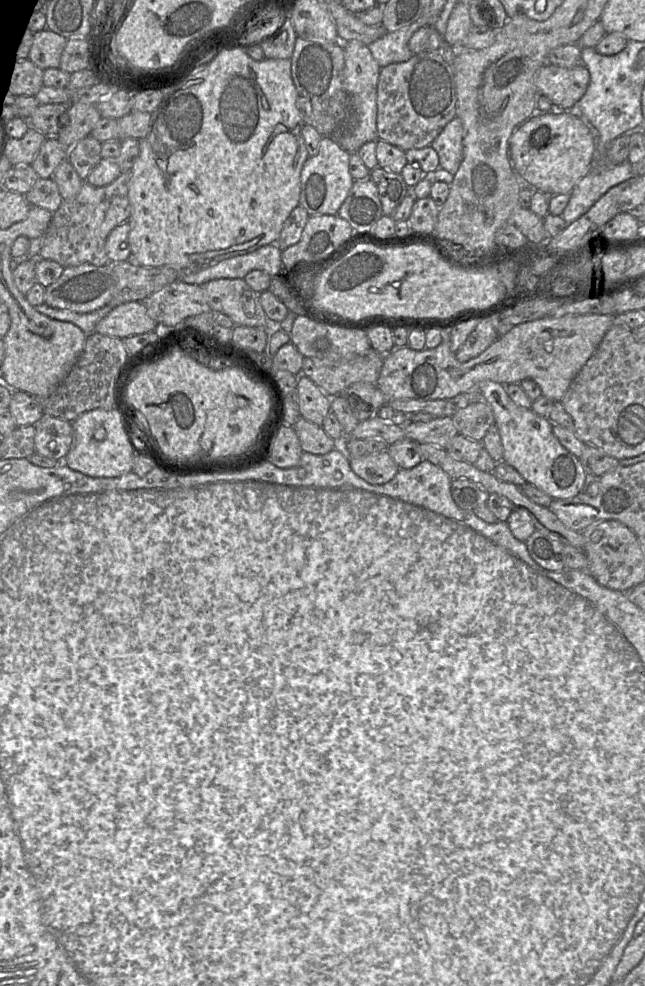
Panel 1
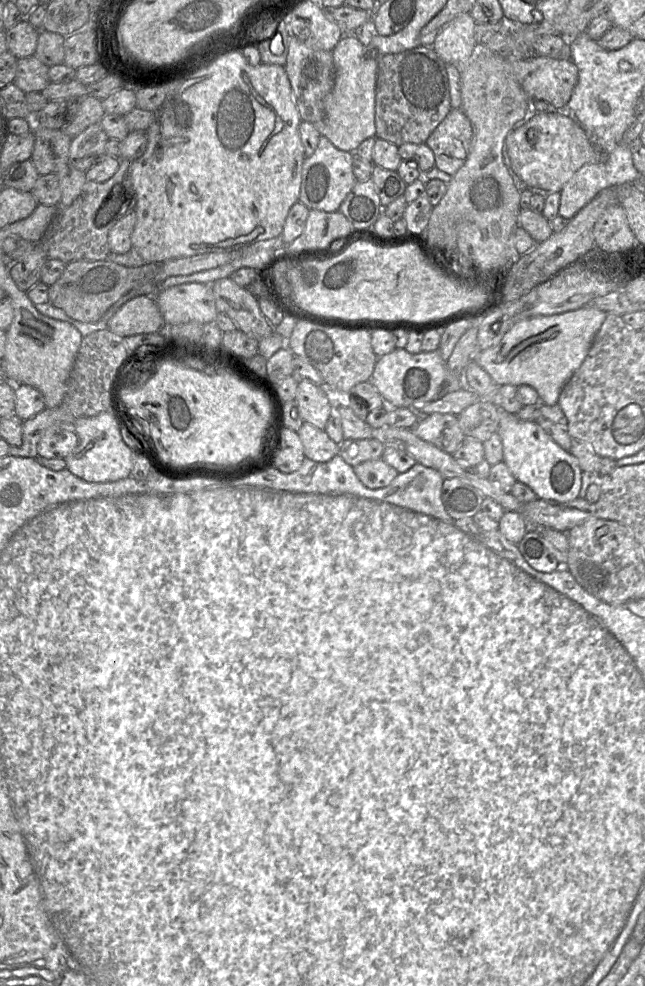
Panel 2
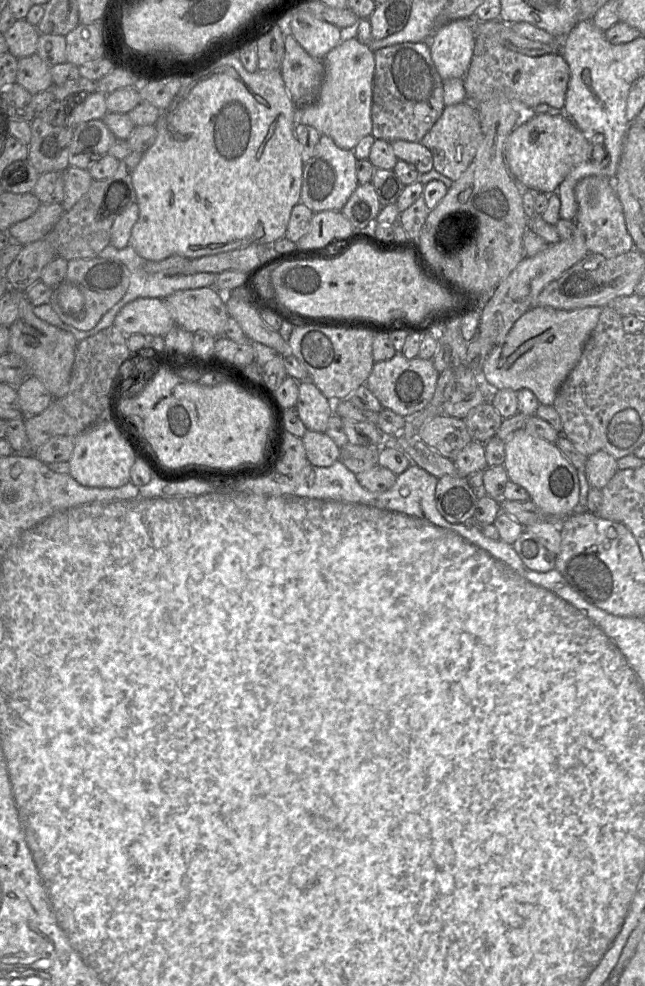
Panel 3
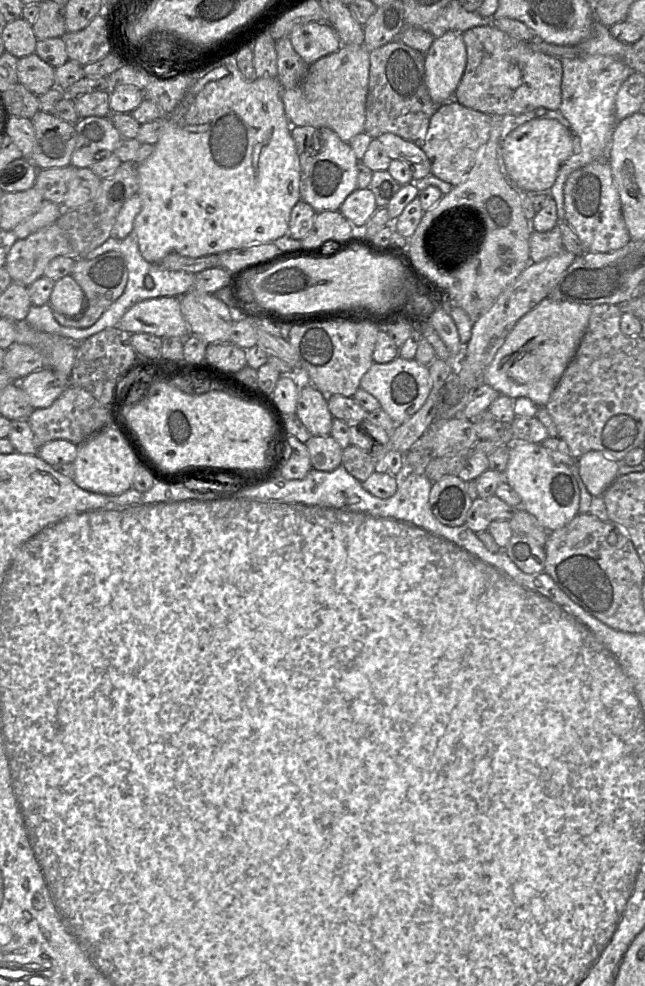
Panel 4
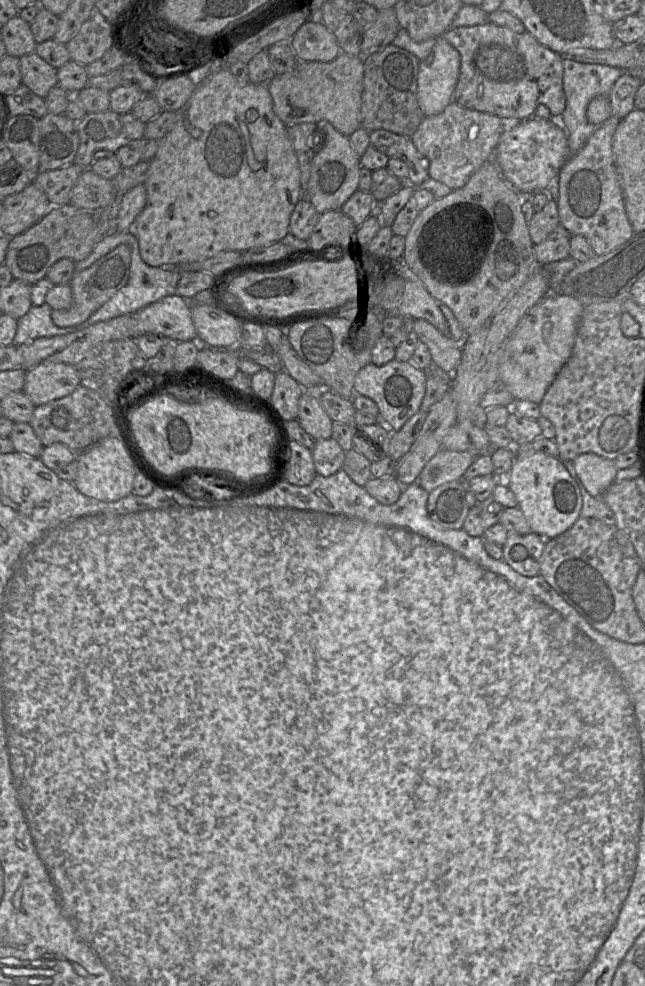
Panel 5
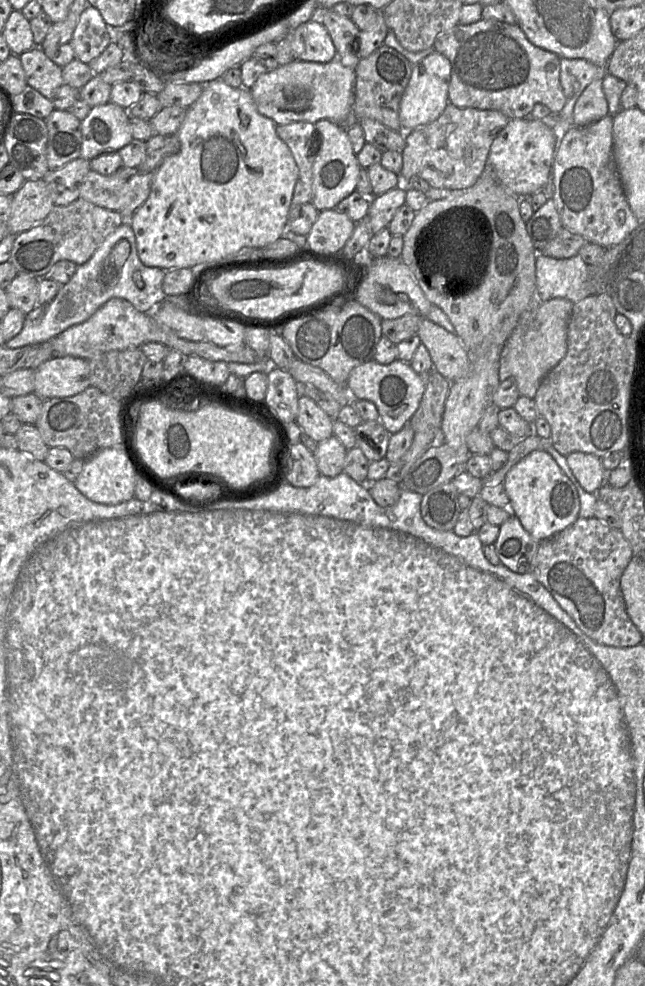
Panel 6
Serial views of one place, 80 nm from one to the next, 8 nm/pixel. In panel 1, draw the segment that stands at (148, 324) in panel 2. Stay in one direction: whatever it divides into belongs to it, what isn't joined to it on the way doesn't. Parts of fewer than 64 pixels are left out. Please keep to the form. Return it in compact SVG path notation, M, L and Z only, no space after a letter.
M132 301L114 307L96 325L95 332L125 339L154 331L157 322L151 318L141 301Z

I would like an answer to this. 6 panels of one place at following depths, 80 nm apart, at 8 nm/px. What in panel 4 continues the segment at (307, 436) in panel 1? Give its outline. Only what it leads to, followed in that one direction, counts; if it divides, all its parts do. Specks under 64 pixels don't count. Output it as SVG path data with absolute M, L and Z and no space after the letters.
M330 435L311 436L305 445L313 469L331 472L341 465L343 449Z

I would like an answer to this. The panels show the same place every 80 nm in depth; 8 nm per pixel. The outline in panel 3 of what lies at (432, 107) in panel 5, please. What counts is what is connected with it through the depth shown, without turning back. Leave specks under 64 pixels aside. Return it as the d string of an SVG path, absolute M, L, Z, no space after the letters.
M459 19L438 27L430 38L432 61L442 80L466 75L475 44L474 19Z

